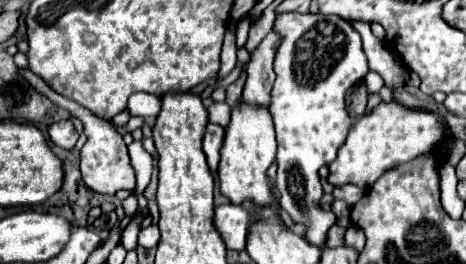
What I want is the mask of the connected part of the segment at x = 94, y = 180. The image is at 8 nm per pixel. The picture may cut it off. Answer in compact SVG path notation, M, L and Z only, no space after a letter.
M18 68L20 76L24 76L32 88L36 88L42 96L46 96L50 102L54 102L56 106L68 110L72 116L80 118L82 124L84 124L84 134L86 134L86 144L80 152L80 170L82 170L82 178L86 182L88 188L92 188L94 192L100 192L100 194L114 194L116 190L134 190L136 186L136 178L134 178L134 170L130 166L130 158L128 158L128 150L126 150L126 144L122 140L122 134L114 128L112 122L108 120L102 120L98 116L94 116L92 112L88 112L84 106L76 104L74 100L68 100L64 96L60 96L58 92L54 92L40 76L36 76L34 72L30 72L28 68Z

